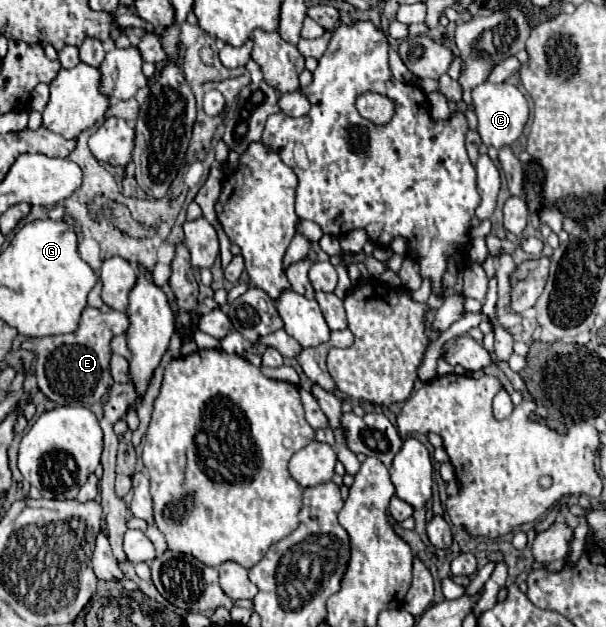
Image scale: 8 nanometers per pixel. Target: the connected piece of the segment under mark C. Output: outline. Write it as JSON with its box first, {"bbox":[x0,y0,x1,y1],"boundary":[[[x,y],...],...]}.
{"bbox":[471,82,529,148],"boundary":[[[501,82],[501,84],[479,84],[477,88],[473,88],[471,92],[473,96],[473,110],[479,118],[479,126],[477,132],[483,140],[485,146],[493,146],[493,148],[503,148],[503,146],[511,146],[523,132],[523,126],[529,118],[529,108],[527,108],[527,100],[525,96],[509,82]]]}

